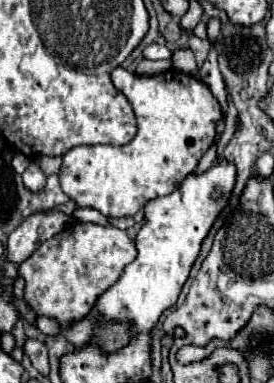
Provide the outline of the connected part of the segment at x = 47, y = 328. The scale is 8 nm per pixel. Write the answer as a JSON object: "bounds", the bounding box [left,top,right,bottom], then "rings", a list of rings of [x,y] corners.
{"bounds":[36,316,60,336],"rings":[[[40,316],[40,318],[36,320],[36,328],[38,328],[42,334],[46,334],[46,336],[56,336],[56,334],[60,334],[58,322],[52,320],[52,318],[46,318],[46,316]]]}

